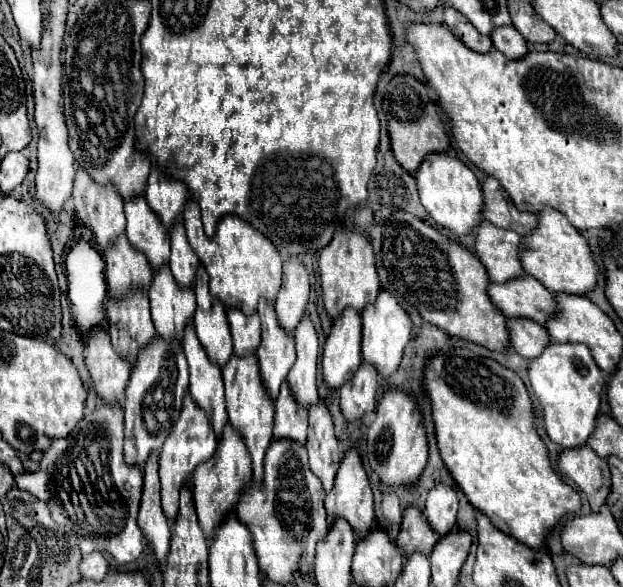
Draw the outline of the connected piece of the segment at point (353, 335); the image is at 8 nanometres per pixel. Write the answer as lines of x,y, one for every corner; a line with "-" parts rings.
348,309
332,325
324,345
322,377
324,383
338,391
360,367
360,313

